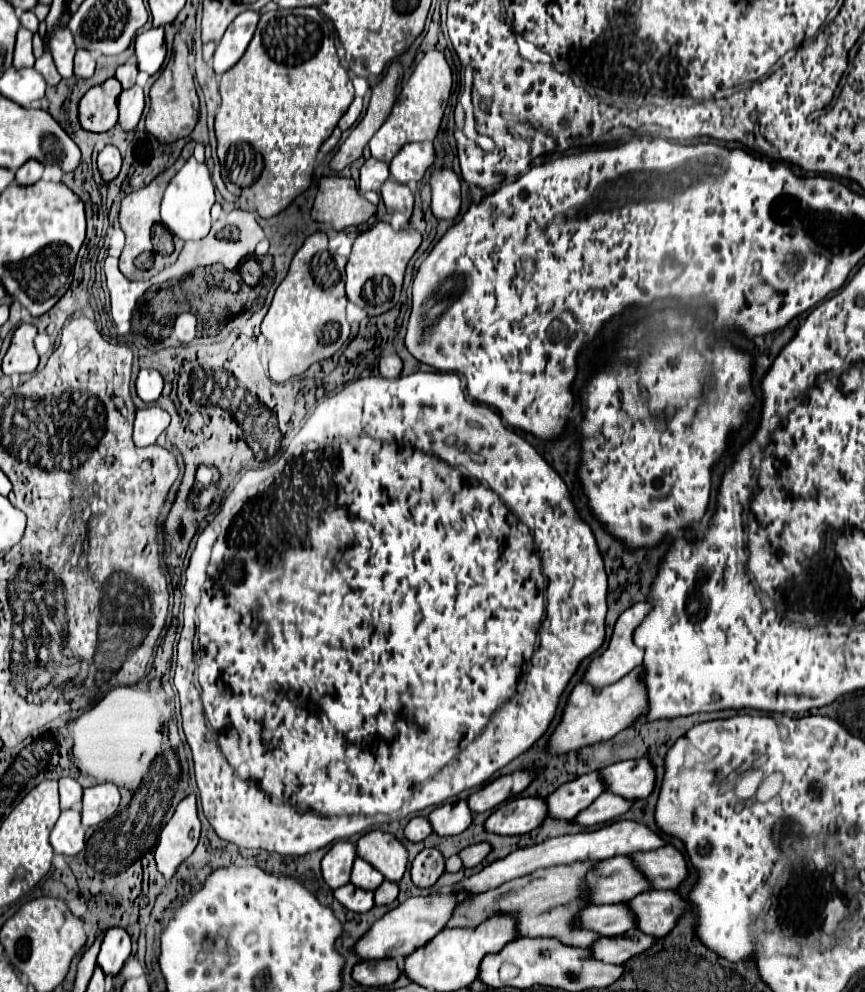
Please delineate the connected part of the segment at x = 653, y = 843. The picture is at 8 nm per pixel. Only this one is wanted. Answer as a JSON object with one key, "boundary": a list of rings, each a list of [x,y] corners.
{"boundary":[[[618,820],[612,824],[606,824],[598,830],[590,830],[590,832],[578,832],[572,836],[558,836],[558,838],[550,838],[542,844],[536,844],[532,848],[522,848],[512,852],[510,856],[492,862],[490,866],[486,866],[484,870],[480,870],[478,874],[462,880],[456,888],[466,888],[472,890],[476,894],[482,894],[490,888],[496,888],[498,884],[512,880],[514,876],[524,876],[526,872],[534,872],[534,868],[548,868],[550,864],[572,864],[574,860],[606,860],[618,854],[634,854],[634,852],[646,852],[646,850],[656,850],[666,846],[666,842],[658,836],[658,832],[646,824],[640,822],[632,822],[632,820]]]}

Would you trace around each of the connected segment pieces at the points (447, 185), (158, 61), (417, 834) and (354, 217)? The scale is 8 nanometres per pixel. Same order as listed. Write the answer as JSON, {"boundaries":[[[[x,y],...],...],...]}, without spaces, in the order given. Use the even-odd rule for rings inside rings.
{"boundaries":[[[[432,170],[432,214],[436,220],[454,220],[460,212],[460,180],[452,170]]],[[[150,28],[136,36],[134,54],[138,58],[138,70],[148,76],[156,74],[164,62],[166,46],[164,46],[164,28]]],[[[416,816],[416,818],[412,818],[412,820],[408,822],[406,830],[404,830],[404,836],[406,836],[408,840],[412,840],[412,842],[420,842],[420,840],[424,840],[424,838],[430,836],[430,834],[432,834],[432,824],[430,824],[430,820],[428,820],[426,816]]],[[[324,176],[318,182],[312,216],[316,222],[330,224],[334,230],[358,226],[376,214],[376,206],[362,198],[352,178]]]]}

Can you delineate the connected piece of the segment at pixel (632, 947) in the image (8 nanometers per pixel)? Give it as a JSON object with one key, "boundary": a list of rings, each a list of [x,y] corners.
{"boundary":[[[634,930],[622,936],[598,940],[598,944],[592,944],[592,952],[594,956],[598,956],[598,960],[606,960],[610,964],[624,964],[632,956],[646,952],[654,942],[656,942],[654,936]]]}

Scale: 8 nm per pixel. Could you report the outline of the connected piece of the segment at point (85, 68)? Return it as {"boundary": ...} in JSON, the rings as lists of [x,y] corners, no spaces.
{"boundary":[[[76,50],[74,58],[74,76],[76,78],[90,78],[94,74],[94,56],[88,50]]]}

